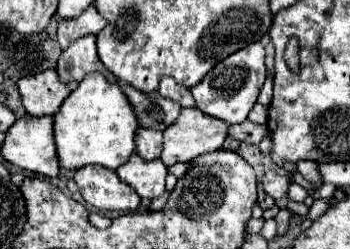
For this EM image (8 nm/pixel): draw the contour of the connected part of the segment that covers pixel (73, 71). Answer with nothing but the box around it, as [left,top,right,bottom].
[57,35,117,83]

